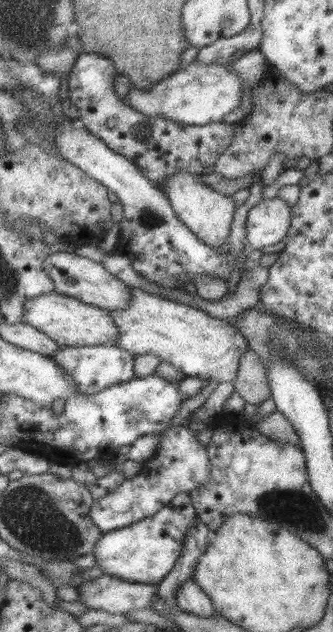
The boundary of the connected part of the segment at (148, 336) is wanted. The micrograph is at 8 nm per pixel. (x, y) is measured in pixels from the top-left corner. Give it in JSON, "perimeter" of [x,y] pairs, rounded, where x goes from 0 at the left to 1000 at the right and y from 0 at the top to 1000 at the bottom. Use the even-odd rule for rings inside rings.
{"perimeter":[[[381,453],[393,464],[393,475],[363,491],[327,492],[336,511],[348,516],[348,533],[339,544],[378,554],[399,566],[420,560],[456,560],[477,570],[514,576],[553,595],[613,601],[646,601],[652,608],[667,604],[700,604],[706,601],[718,565],[742,555],[748,547],[739,535],[685,506],[625,500],[616,494],[495,475],[459,465],[429,462],[426,456]]]}

